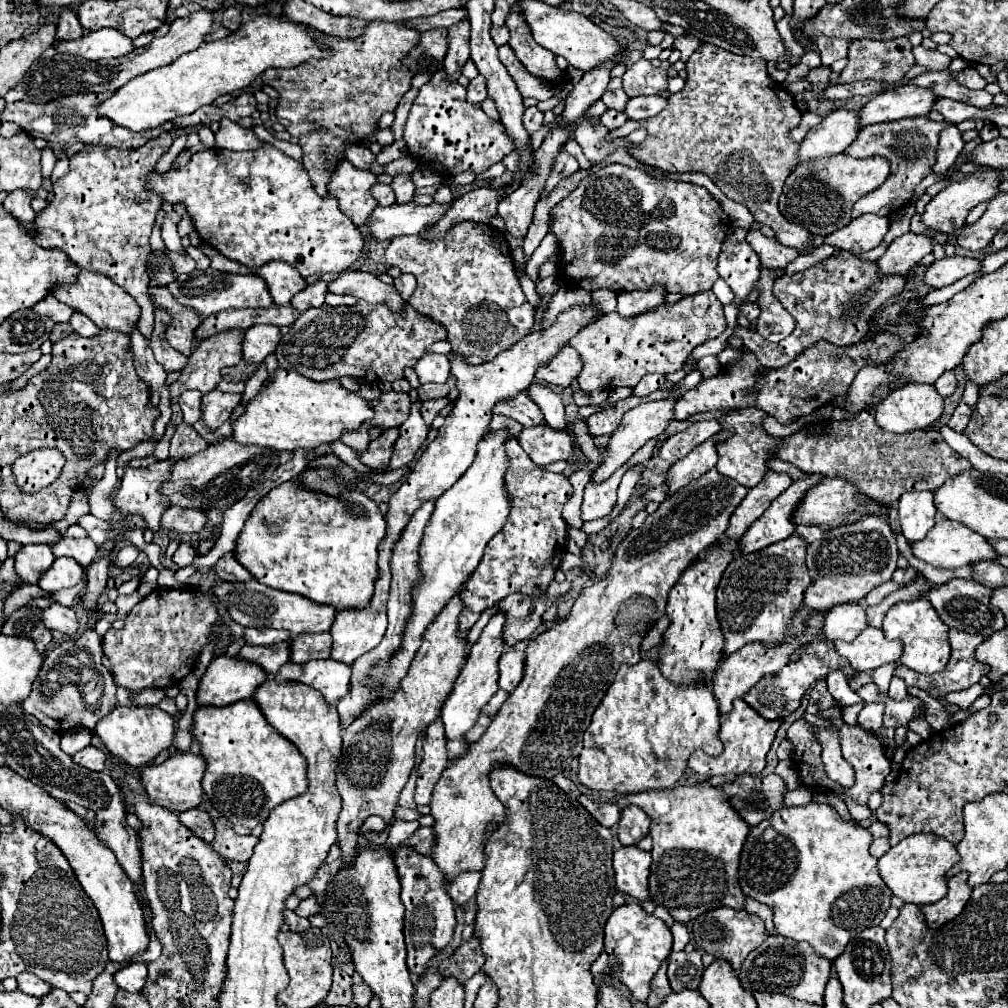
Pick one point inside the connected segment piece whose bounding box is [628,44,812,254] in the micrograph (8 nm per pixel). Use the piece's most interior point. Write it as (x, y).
(731, 121)

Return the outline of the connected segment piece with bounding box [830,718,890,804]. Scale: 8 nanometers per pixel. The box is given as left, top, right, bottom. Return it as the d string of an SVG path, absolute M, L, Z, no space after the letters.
M830 718L830 724L834 724L840 732L840 744L842 744L842 754L844 758L852 764L854 772L856 772L856 784L848 790L840 790L848 796L852 796L856 802L866 804L868 796L876 790L880 790L884 786L886 776L890 774L890 760L884 756L884 748L882 742L878 740L878 736L874 732L868 732L860 726L848 726L842 718Z

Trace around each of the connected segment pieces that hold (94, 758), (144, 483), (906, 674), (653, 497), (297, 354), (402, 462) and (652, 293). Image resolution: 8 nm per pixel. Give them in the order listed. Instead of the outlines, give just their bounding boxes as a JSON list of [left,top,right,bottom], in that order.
[[74,746,106,772],[112,458,180,532],[896,628,990,698],[642,484,668,504],[274,304,446,382],[390,400,432,470],[618,286,666,316]]

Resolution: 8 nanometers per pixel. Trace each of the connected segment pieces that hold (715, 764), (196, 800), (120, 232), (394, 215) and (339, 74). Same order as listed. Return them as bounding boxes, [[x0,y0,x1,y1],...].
[[688,698,782,776],[142,752,204,814],[34,132,172,340],[368,200,450,240],[262,20,420,196]]

